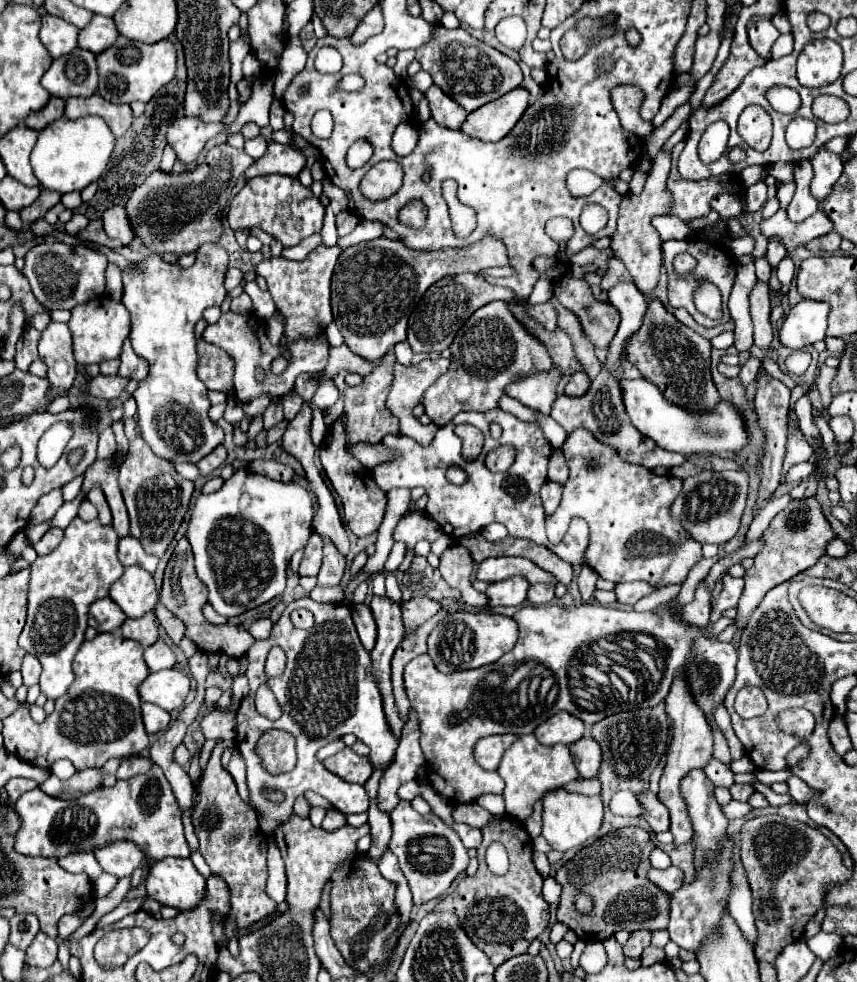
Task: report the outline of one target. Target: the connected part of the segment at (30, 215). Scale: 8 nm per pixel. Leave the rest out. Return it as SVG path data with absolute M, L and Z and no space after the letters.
M41 191L41 195L39 195L39 199L33 203L33 205L29 205L27 209L21 209L19 211L19 215L21 215L21 221L25 223L25 225L31 225L33 221L37 221L37 219L43 219L45 217L45 213L53 207L53 205L57 205L61 201L61 193L51 193L51 191Z

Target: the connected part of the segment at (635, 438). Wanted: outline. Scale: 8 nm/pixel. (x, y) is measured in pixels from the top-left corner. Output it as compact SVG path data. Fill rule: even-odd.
M601 371L583 397L557 397L553 411L551 411L551 417L567 433L575 431L579 427L591 431L599 441L607 441L607 445L615 447L625 461L635 463L635 465L643 465L647 469L655 469L655 467L671 469L671 467L681 465L685 461L685 457L681 453L661 449L655 441L651 441L649 437L645 437L643 433L639 433L631 425L631 421L623 409L623 401L619 397L619 377L613 375L611 371Z

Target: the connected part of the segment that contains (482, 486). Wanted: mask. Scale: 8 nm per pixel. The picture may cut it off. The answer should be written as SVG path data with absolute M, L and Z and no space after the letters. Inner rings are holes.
M495 409L495 411L487 411L487 413L459 413L455 419L451 419L447 425L437 429L437 435L433 439L431 447L421 447L419 443L415 443L411 437L405 435L387 435L383 439L383 443L387 447L395 447L399 451L403 451L403 457L393 461L391 465L379 465L375 467L373 479L375 483L387 493L395 487L425 487L427 489L427 515L431 519L435 519L441 529L445 531L447 537L451 539L461 539L465 535L471 533L479 533L483 527L491 525L491 523L503 523L509 529L511 537L521 537L521 539L529 539L535 541L539 545L549 547L551 551L555 551L563 561L571 563L571 565L583 565L585 559L585 549L589 545L589 528L587 523L581 518L572 520L569 525L563 541L559 545L549 543L547 535L545 535L545 511L541 505L541 497L539 497L539 489L543 485L543 481L547 479L547 461L551 457L551 445L549 441L543 437L543 431L539 429L539 425L535 423L523 423L519 421L515 415ZM497 421L503 427L503 433L499 439L493 439L489 435L489 423ZM459 423L471 423L477 429L483 431L485 435L485 445L481 455L475 461L465 461L461 455L461 441L459 437L453 433L455 425ZM499 445L513 445L517 449L517 459L515 463L509 467L509 471L505 473L491 473L489 469L485 469L485 455ZM451 465L459 465L461 469L467 471L469 481L463 487L451 485L445 479L445 471Z

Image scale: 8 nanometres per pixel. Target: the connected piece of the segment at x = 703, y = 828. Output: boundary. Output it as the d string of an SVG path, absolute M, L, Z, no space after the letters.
M693 769L681 785L681 793L689 805L695 831L695 867L703 865L705 853L717 849L719 837L725 835L727 819L715 801L711 781L701 769Z

